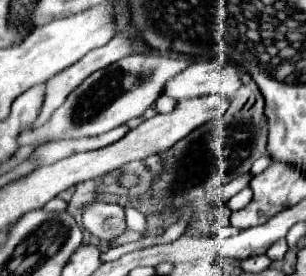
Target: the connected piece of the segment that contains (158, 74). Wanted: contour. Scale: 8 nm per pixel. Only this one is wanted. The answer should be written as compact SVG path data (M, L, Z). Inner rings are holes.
M130 55L124 57L106 69L100 69L86 77L68 97L66 101L52 113L52 117L38 129L30 129L22 135L22 145L38 145L46 141L62 141L62 139L80 139L92 137L98 133L106 133L128 119L140 117L160 95L170 77L186 69L190 63L184 59L172 59L166 55ZM126 77L134 77L132 87L126 87Z

